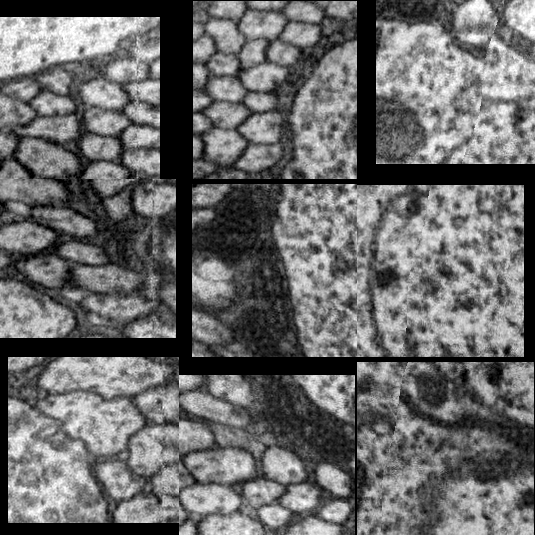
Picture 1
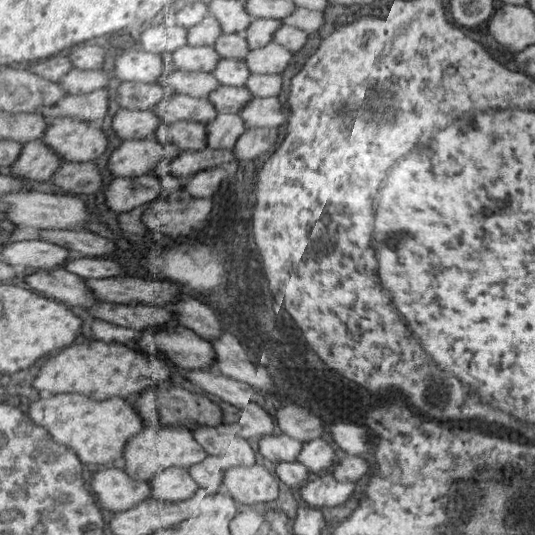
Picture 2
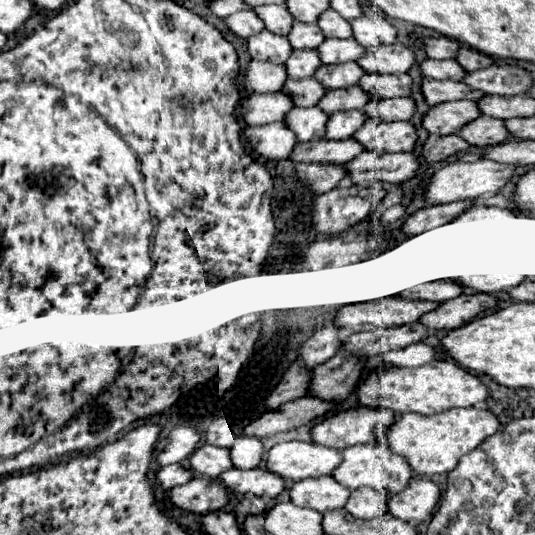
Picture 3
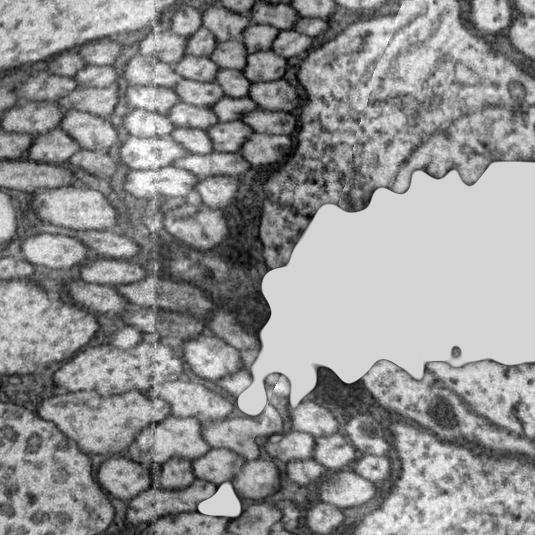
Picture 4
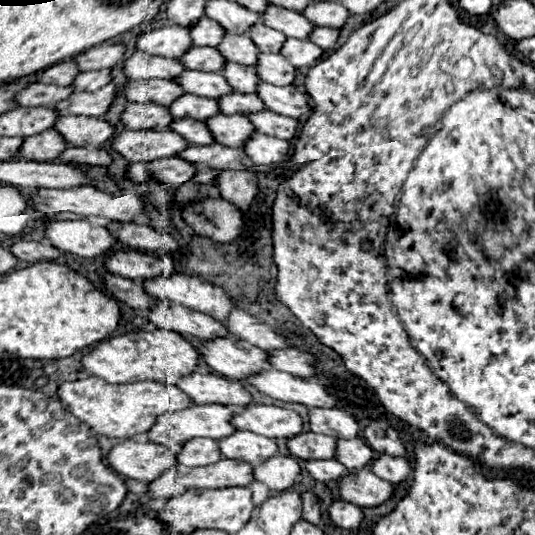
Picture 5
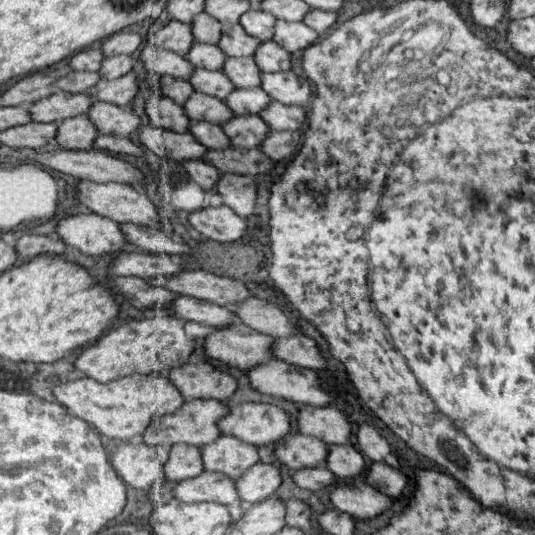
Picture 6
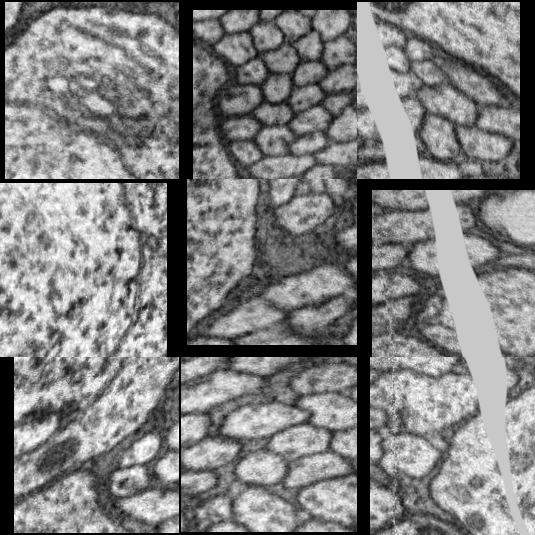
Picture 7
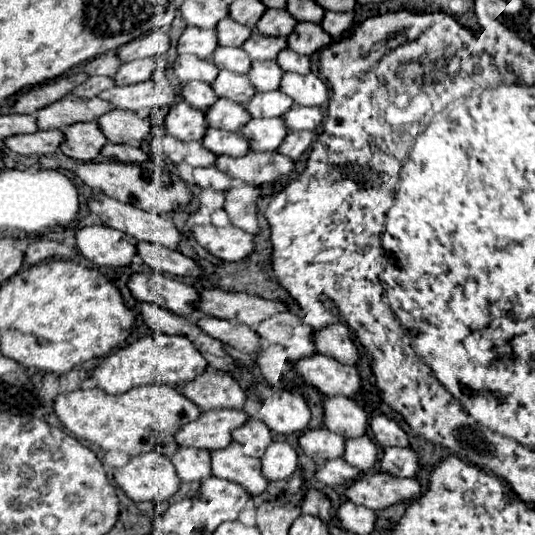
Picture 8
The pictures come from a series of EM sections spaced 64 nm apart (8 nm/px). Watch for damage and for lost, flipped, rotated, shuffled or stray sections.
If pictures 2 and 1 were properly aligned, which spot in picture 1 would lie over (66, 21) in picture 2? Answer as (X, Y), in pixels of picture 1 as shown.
(44, 44)

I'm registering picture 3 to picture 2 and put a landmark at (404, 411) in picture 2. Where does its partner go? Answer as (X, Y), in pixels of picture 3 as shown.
(134, 427)

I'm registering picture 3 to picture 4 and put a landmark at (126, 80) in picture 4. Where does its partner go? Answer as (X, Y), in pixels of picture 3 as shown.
(405, 69)

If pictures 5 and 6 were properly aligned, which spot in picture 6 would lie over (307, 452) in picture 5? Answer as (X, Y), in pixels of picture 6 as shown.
(287, 459)

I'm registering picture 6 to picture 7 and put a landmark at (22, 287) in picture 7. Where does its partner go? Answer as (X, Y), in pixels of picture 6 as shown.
(493, 276)

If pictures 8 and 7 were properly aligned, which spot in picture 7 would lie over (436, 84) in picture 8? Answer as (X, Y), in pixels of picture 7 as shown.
(64, 78)

